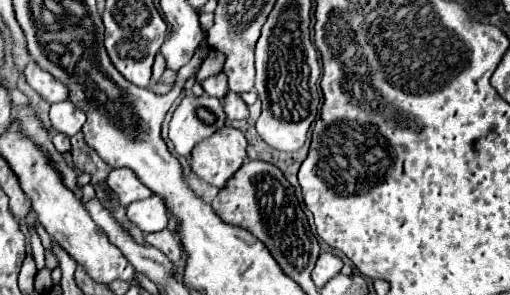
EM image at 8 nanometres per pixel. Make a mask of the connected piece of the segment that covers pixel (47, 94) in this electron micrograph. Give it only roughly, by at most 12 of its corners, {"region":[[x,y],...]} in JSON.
{"region":[[32,60],[24,78],[50,104],[68,98],[68,88]]}

